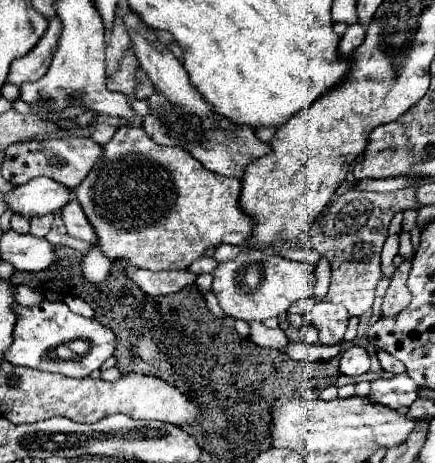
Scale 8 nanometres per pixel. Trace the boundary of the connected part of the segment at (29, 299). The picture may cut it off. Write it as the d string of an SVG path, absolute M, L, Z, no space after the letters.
M18 285L18 287L16 287L16 293L18 293L20 305L38 305L40 301L44 301L44 299L42 299L34 289L30 289L30 287Z

